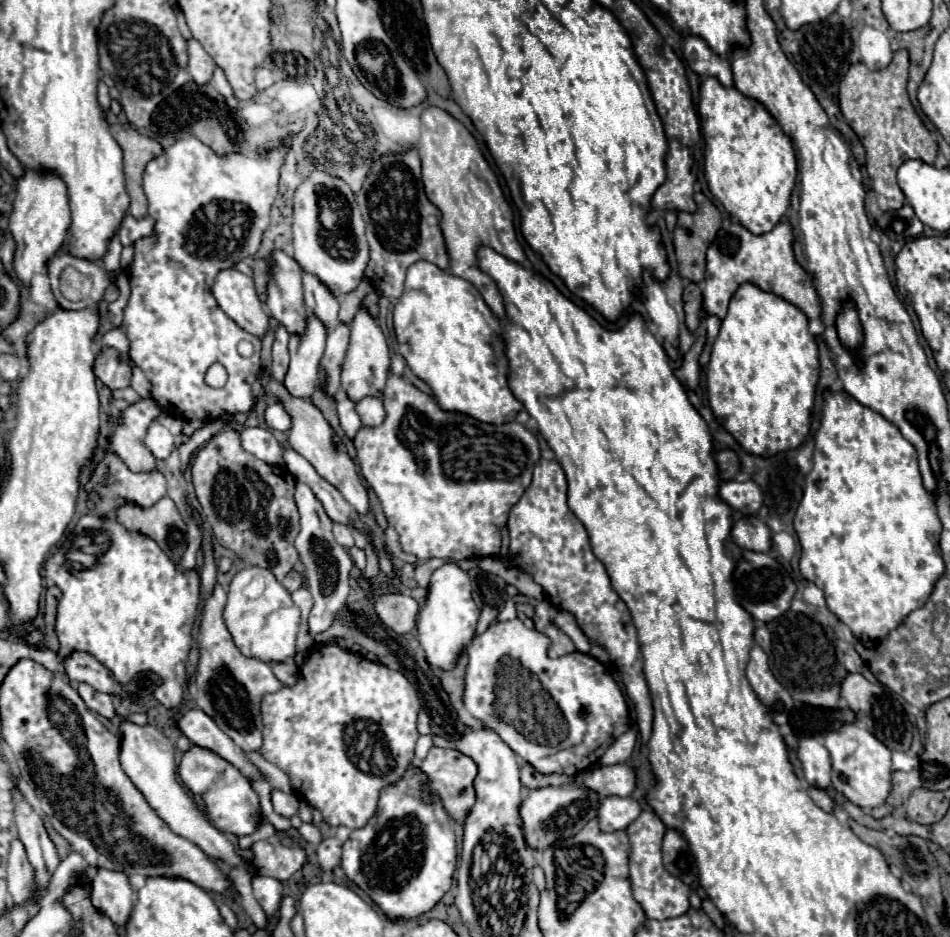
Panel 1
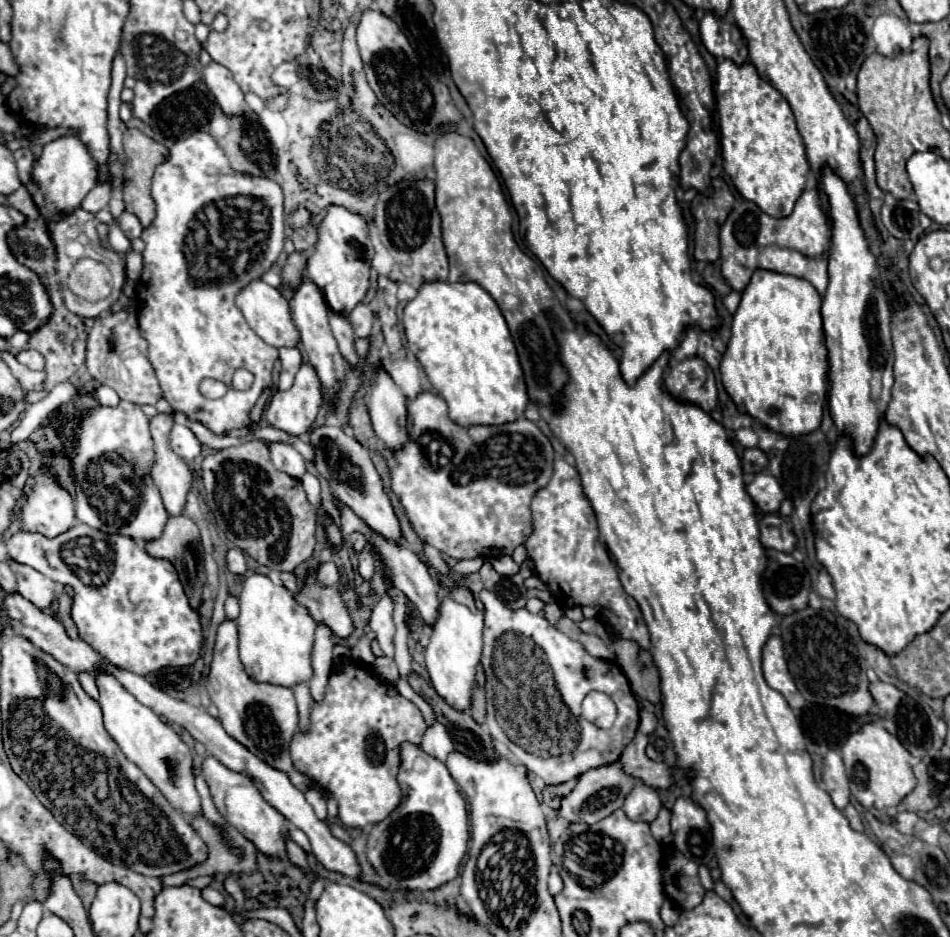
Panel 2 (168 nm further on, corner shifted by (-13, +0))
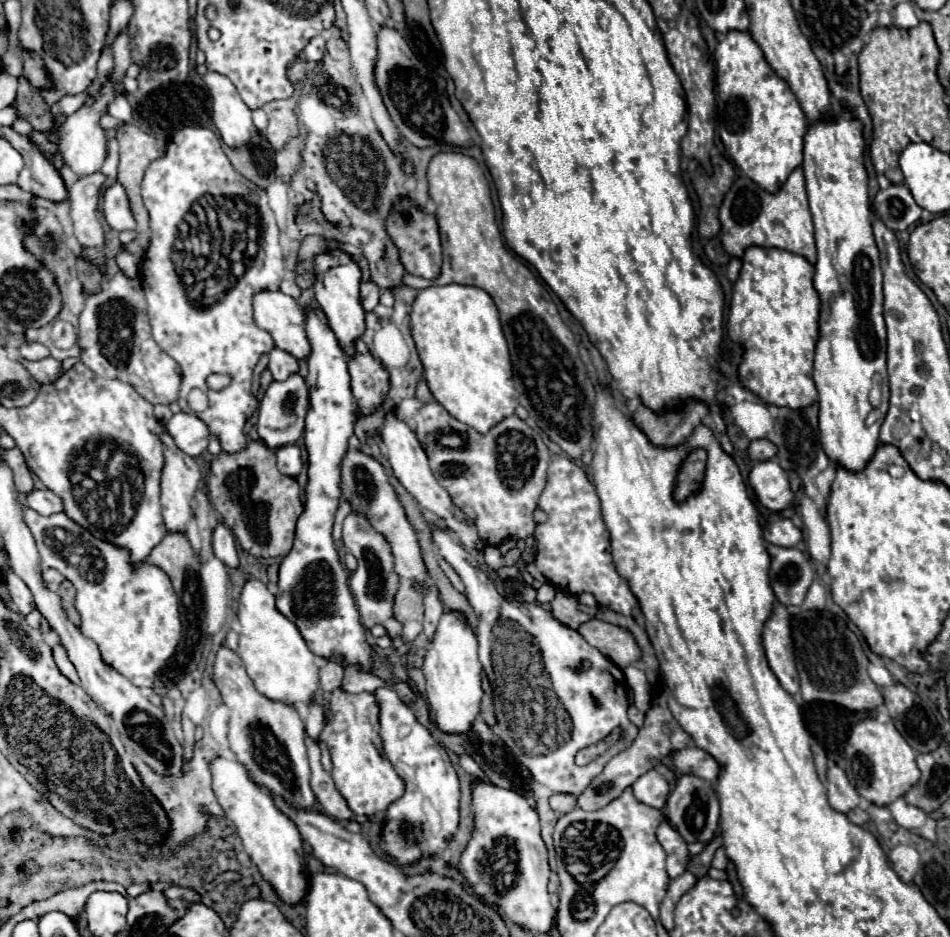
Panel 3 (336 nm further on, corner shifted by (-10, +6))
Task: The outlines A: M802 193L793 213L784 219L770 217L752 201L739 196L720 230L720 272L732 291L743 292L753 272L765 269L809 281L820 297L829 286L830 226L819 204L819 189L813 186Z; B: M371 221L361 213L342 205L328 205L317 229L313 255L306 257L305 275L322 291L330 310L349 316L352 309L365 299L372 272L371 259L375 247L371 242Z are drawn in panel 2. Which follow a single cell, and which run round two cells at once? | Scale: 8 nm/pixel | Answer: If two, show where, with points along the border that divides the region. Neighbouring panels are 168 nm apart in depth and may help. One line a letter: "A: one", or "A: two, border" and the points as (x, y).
A: one
B: one

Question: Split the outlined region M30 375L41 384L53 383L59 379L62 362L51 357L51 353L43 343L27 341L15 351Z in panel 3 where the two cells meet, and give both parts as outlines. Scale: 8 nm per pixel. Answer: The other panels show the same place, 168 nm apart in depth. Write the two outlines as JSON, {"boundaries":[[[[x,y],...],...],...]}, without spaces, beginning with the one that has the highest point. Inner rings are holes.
{"boundaries":[[[[27,341],[15,351],[17,357],[27,361],[39,361],[51,356],[51,353],[43,343]]],[[[46,357],[39,359],[39,361],[27,361],[21,359],[22,366],[26,367],[30,375],[41,384],[53,383],[59,379],[60,370],[62,369],[62,362],[55,359],[55,357]]]]}

